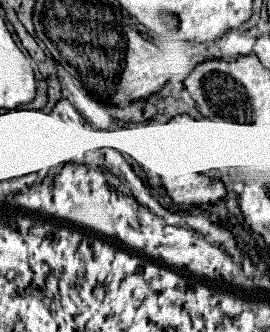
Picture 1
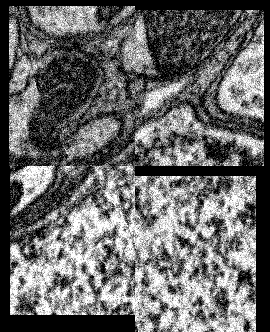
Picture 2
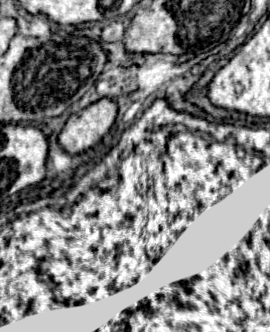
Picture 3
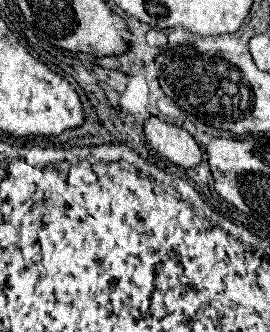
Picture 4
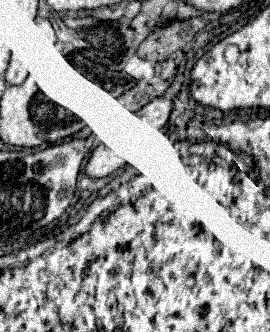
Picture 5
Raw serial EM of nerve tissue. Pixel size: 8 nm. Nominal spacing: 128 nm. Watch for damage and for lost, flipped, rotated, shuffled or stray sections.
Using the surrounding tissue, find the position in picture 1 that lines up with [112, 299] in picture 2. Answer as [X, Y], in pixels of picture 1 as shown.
[173, 297]

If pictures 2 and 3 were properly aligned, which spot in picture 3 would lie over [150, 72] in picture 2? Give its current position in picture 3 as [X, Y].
[152, 62]

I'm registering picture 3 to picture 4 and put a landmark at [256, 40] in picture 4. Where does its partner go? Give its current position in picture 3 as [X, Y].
[13, 18]

